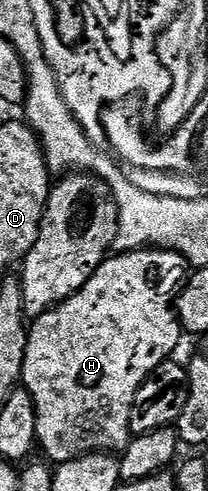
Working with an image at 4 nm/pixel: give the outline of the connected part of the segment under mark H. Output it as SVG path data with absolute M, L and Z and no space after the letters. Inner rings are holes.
M137 249L134 251L121 250L120 255L113 254L105 258L103 265L97 269L73 295L61 303L59 307L52 307L46 313L35 316L28 333L28 344L26 345L26 365L24 366L24 377L22 380L23 390L34 397L36 406L36 441L39 450L44 450L49 455L47 458L53 464L69 463L83 455L95 455L97 453L120 453L132 442L134 436L131 431L131 407L134 405L135 394L139 387L147 381L148 375L158 369L163 362L171 360L174 353L172 350L180 343L182 328L180 318L176 316L176 296L180 294L180 288L184 286L189 274L190 264L178 251L171 249Z

